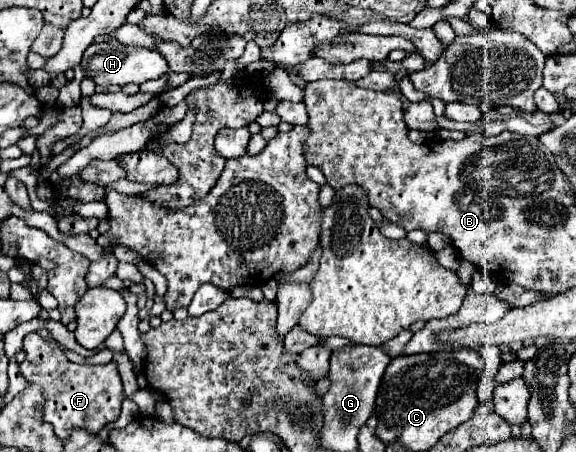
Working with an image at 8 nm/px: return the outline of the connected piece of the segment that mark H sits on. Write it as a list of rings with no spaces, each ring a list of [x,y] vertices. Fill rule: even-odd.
[[[101,42],[101,44],[91,44],[81,60],[81,68],[85,76],[93,78],[97,86],[125,86],[129,82],[133,84],[143,84],[147,80],[159,78],[161,74],[169,72],[167,60],[163,54],[153,48],[141,48],[141,46],[125,46],[121,42]]]

